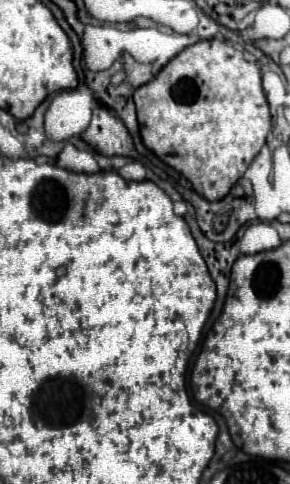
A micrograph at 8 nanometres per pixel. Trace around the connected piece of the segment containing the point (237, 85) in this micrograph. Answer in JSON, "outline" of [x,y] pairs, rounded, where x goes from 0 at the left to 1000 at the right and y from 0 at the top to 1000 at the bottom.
{"outline":[[[755,79],[645,95],[590,120],[514,174],[472,182],[459,211],[472,219],[472,252],[493,298],[569,339],[624,355],[666,380],[672,397],[721,417],[762,413],[803,388],[893,318],[934,269],[934,236],[900,182],[893,136],[852,128],[831,103]]]}

